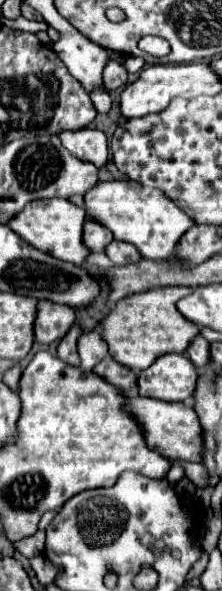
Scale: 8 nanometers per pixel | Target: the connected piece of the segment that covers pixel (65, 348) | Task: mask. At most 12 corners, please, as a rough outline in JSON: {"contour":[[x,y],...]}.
{"contour":[[82,327],[68,331],[58,345],[58,357],[64,363],[80,365],[76,351]]}

